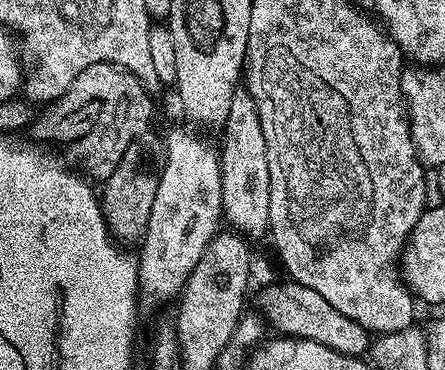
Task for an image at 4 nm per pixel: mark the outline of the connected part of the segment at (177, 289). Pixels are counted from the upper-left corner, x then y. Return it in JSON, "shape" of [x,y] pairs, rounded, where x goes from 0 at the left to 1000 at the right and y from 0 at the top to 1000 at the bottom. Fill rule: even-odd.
{"shape":[[[418,341],[393,343],[375,365],[375,400],[366,408],[366,462],[355,465],[353,532],[344,532],[344,576],[335,576],[330,632],[308,678],[312,705],[312,792],[324,822],[375,819],[396,805],[420,768],[425,738],[443,727],[474,643],[494,622],[501,592],[497,543],[497,446],[485,389],[436,365]]]}

